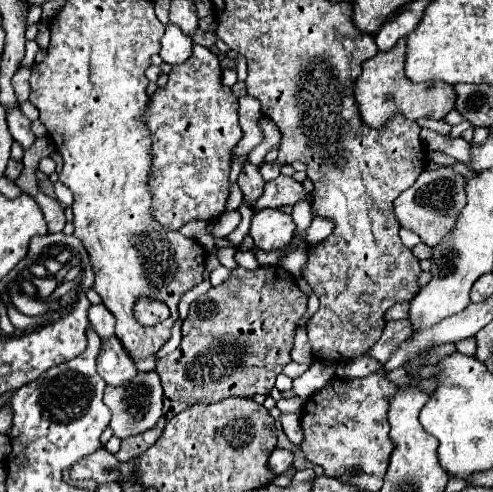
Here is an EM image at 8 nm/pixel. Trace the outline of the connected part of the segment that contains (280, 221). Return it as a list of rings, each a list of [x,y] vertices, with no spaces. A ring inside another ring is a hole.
[[[264,208],[252,216],[250,236],[254,238],[254,244],[264,252],[284,248],[292,240],[294,232],[296,226],[292,222],[292,216],[284,214],[282,210]]]

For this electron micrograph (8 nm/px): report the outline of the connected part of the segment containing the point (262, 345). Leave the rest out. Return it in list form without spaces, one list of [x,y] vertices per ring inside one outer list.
[[[280,264],[258,266],[256,270],[236,268],[224,284],[210,288],[206,294],[196,298],[190,304],[190,314],[186,322],[182,324],[180,346],[172,354],[158,360],[156,364],[156,372],[164,386],[162,418],[158,420],[154,428],[138,436],[130,436],[122,440],[122,446],[116,452],[116,458],[120,462],[136,460],[142,452],[146,452],[160,438],[166,422],[192,404],[214,404],[230,396],[246,396],[246,398],[252,398],[254,394],[268,396],[270,390],[274,388],[276,376],[282,372],[282,368],[288,362],[292,362],[290,350],[294,346],[294,330],[296,330],[296,322],[306,312],[306,302],[308,302],[308,296],[300,292],[300,288],[294,282],[294,276],[286,272]]]

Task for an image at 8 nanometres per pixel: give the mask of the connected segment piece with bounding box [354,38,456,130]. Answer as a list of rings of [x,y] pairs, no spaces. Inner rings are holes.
[[[406,38],[398,40],[398,44],[392,50],[378,52],[374,58],[362,64],[362,74],[358,76],[354,86],[354,96],[360,108],[360,116],[364,124],[370,124],[370,128],[380,130],[384,122],[396,112],[402,112],[410,120],[418,120],[424,116],[442,120],[454,108],[456,100],[454,86],[446,82],[420,82],[420,84],[410,82],[404,74],[404,60],[406,60]]]

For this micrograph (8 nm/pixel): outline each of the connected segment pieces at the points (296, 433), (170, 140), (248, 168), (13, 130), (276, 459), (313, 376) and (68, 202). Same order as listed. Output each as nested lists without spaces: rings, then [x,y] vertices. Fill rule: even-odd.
[[[280,414],[280,424],[282,424],[282,430],[290,442],[302,440],[302,428],[300,428],[300,416],[298,414]]]
[[[194,44],[192,56],[178,66],[172,66],[168,74],[168,84],[158,88],[152,96],[150,106],[146,108],[144,122],[152,134],[152,178],[150,190],[154,194],[152,214],[162,222],[162,226],[170,230],[180,230],[190,220],[212,222],[220,214],[226,212],[228,200],[228,176],[234,158],[234,148],[242,140],[242,130],[238,124],[238,98],[234,92],[222,84],[222,68],[218,56],[214,56],[208,48]]]
[[[246,162],[246,166],[242,168],[242,174],[238,176],[238,184],[240,184],[240,190],[244,192],[244,202],[252,208],[254,202],[262,196],[262,186],[264,186],[258,166]]]
[[[14,108],[14,110],[8,110],[8,128],[10,128],[10,134],[16,142],[20,142],[20,146],[24,150],[28,150],[36,136],[32,134],[30,130],[30,120],[20,112],[20,108]]]
[[[272,450],[272,454],[270,454],[270,458],[268,458],[268,468],[272,470],[272,474],[276,474],[276,476],[280,476],[280,474],[284,474],[284,472],[288,472],[290,470],[290,466],[292,466],[292,452],[288,452],[288,450]]]
[[[314,362],[302,376],[294,378],[294,386],[292,392],[302,398],[308,400],[314,392],[318,392],[330,378],[334,376],[334,364],[332,362]]]
[[[60,181],[54,184],[57,200],[65,207],[71,207],[73,204],[73,195],[71,191]]]

